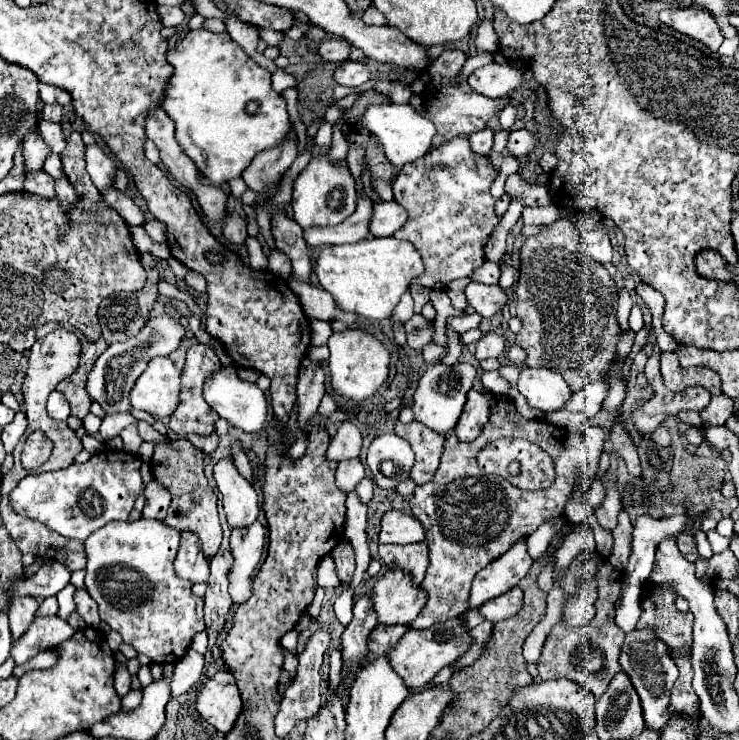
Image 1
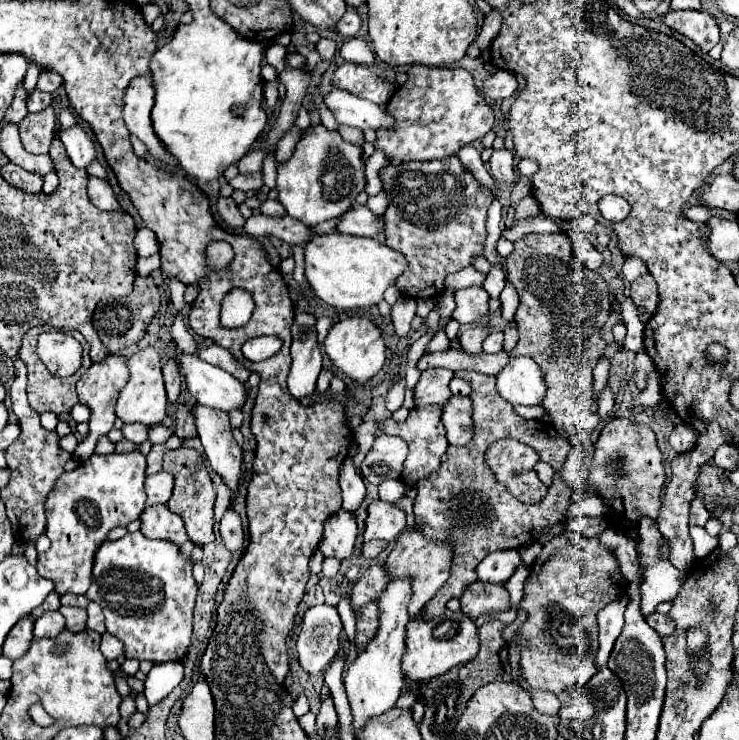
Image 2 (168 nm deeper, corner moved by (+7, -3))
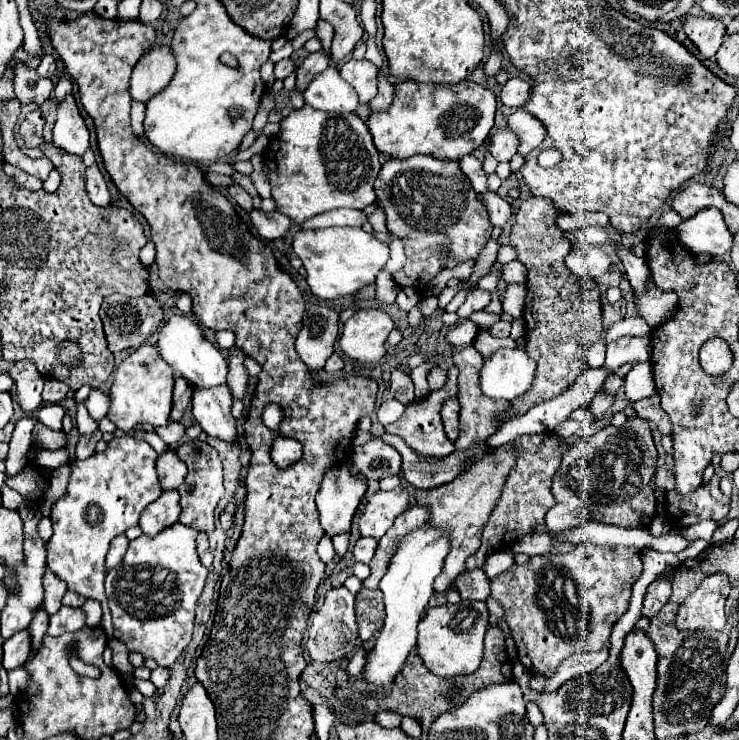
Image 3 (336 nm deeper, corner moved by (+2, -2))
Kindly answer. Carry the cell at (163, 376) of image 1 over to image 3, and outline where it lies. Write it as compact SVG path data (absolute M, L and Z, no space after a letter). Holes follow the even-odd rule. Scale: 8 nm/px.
M143 344L117 366L115 382L111 386L111 408L107 418L123 432L133 432L137 424L151 424L153 428L159 428L169 422L171 392L173 392L171 366L159 356L155 346Z

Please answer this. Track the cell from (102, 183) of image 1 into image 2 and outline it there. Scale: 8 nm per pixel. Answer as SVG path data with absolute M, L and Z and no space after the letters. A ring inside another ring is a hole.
M74 125L70 129L58 129L54 135L62 141L70 161L78 169L86 169L86 165L94 159L94 145L84 129L80 125Z

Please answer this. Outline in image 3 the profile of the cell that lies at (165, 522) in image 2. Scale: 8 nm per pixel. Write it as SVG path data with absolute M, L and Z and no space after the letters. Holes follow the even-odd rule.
M163 492L155 502L151 502L141 512L139 526L141 526L143 534L155 536L161 530L177 524L179 522L179 514L181 514L179 494L177 492Z

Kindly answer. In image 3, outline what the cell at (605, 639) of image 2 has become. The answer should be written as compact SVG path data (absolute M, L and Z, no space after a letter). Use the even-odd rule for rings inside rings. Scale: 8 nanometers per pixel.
M603 646L601 650L597 652L581 652L581 654L573 654L571 658L567 658L555 672L555 676L547 678L547 684L545 684L545 692L551 692L551 690L557 690L563 682L575 678L575 676L581 676L581 674L587 674L587 672L593 672L597 670L603 662L609 660L609 646Z

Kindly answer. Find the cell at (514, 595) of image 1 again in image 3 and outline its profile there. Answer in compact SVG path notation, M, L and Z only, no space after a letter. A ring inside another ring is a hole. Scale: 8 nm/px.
M479 568L463 572L459 578L455 578L453 584L455 584L455 588L457 588L457 592L461 594L463 600L481 600L481 602L485 602L491 594L489 578Z

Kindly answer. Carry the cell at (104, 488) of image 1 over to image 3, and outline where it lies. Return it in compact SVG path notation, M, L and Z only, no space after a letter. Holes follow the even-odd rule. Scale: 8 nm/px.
M131 434L113 438L107 450L101 454L95 452L87 460L75 460L75 470L71 472L67 492L51 508L49 518L53 522L53 536L47 542L47 568L57 578L67 582L69 590L99 600L101 604L103 602L107 604L103 580L105 580L105 556L109 550L109 542L117 534L123 534L127 528L137 526L143 508L161 496L161 486L155 472L155 460L157 460L157 452L151 448L151 444Z

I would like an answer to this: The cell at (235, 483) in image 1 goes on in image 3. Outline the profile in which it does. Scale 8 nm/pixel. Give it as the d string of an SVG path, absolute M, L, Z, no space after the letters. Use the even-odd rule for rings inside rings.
M227 386L195 390L193 392L193 416L207 436L219 438L227 444L237 442L235 418L231 416L231 392Z

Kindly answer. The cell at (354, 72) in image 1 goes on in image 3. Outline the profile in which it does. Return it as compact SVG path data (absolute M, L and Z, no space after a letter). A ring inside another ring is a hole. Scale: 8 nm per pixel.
M351 58L341 66L339 72L341 72L341 78L357 90L361 104L369 104L379 94L377 70L369 60L353 60Z

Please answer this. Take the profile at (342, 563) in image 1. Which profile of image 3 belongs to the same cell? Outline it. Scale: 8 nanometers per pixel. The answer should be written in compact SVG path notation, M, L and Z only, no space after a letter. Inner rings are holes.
M347 464L331 468L323 478L319 494L315 498L321 514L321 526L329 536L351 532L353 516L365 496L367 484L353 478Z

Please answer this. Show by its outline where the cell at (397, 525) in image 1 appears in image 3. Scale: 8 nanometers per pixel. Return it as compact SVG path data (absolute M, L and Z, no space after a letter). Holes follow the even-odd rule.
M403 488L391 490L391 492L375 492L363 510L363 516L359 520L361 536L381 538L395 522L399 514L403 514L409 508L409 494Z

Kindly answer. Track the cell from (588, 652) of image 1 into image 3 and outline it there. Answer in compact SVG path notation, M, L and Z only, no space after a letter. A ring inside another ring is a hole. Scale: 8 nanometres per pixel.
M577 544L569 554L541 554L533 556L525 566L511 566L507 572L491 580L491 598L495 598L503 610L505 620L515 638L519 658L525 662L525 668L531 674L541 674L545 678L553 676L557 666L575 652L595 652L609 642L611 626L627 610L631 598L631 586L639 580L643 572L643 562L639 550L617 548L617 546L595 546L595 544ZM569 582L575 582L575 592L569 588ZM585 604L585 614L583 614Z

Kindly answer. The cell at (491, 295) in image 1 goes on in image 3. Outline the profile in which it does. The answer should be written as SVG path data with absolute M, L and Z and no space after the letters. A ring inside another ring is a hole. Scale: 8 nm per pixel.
M473 288L473 290L467 294L463 306L457 310L457 316L459 316L461 320L465 320L465 318L469 318L473 312L485 310L485 308L489 306L489 302L491 302L491 294L489 294L487 290Z

